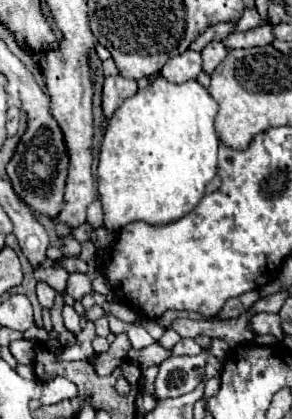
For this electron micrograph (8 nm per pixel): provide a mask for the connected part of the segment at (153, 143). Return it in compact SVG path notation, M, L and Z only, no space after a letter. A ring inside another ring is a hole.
M158 76L150 84L126 98L122 106L110 118L106 134L100 146L100 162L96 170L98 194L104 208L104 226L108 230L120 230L122 226L142 220L154 226L174 222L204 196L206 184L218 172L218 146L220 140L214 132L214 118L218 114L218 102L208 94L198 80L186 80L182 84L168 82Z

